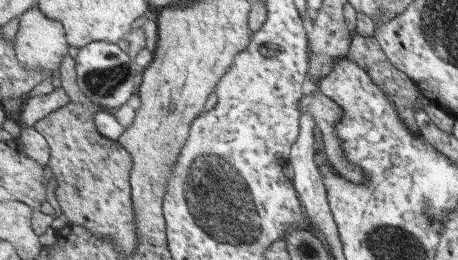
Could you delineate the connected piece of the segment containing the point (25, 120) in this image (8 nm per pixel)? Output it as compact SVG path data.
M63 87L54 89L48 95L32 97L22 106L20 119L16 123L19 126L35 127L37 122L71 102Z

